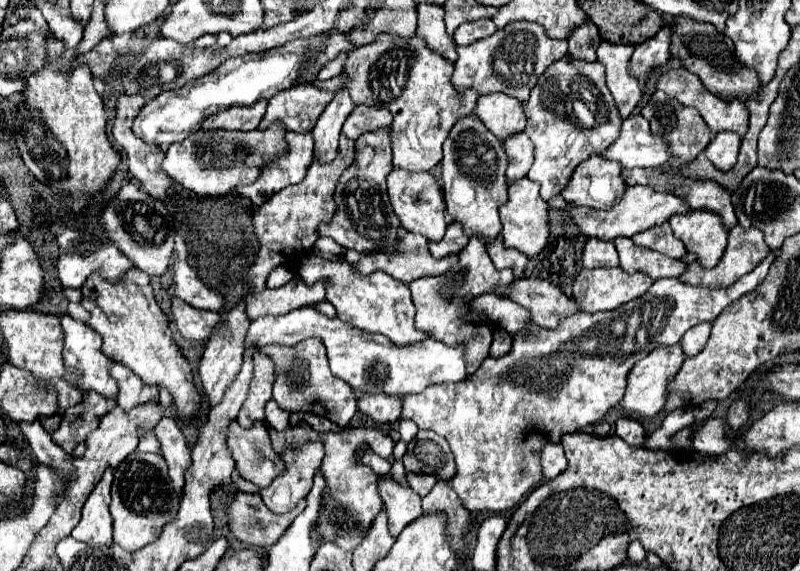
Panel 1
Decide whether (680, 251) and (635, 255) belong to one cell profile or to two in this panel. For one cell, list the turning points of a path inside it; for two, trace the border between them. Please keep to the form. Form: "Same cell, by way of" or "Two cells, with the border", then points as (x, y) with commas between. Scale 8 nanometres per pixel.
Two cells, with the border (632, 238), (636, 245), (655, 249), (668, 257), (672, 257), (672, 259), (681, 259)

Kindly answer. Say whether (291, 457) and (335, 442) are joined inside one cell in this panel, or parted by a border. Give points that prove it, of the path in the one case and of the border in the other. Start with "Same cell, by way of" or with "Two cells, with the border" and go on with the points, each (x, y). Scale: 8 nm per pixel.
Two cells, with the border (279, 454), (286, 447), (289, 446), (297, 447), (309, 440), (322, 440), (325, 443), (325, 455), (324, 459), (322, 459), (321, 462), (321, 468)

